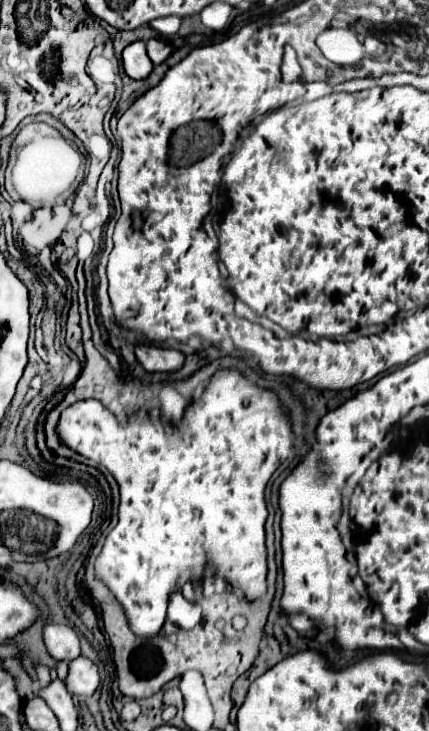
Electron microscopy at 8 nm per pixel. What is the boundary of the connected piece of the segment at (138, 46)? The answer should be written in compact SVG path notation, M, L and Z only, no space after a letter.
M143 41L131 43L131 45L123 51L121 61L123 61L125 73L127 73L131 79L145 79L145 77L149 77L149 73L153 71L153 61L149 59L147 47L145 47Z

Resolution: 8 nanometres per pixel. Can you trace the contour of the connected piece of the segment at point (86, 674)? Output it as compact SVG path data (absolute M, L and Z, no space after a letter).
M77 657L69 667L69 677L65 681L65 687L73 695L93 695L99 687L99 669L97 665L87 657Z

